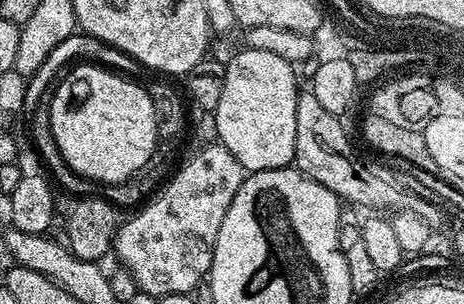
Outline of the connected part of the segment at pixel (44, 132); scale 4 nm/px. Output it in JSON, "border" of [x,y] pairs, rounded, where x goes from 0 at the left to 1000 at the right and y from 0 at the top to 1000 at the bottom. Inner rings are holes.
{"border":[[[95,322],[84,336],[82,355],[67,375],[67,395],[71,395],[71,474],[80,484],[80,500],[88,510],[91,533],[106,549],[108,569],[103,566],[103,576],[112,582],[119,605],[119,589],[123,589],[125,609],[121,605],[121,615],[134,635],[149,635],[155,645],[209,648],[244,674],[252,691],[265,691],[265,684],[287,691],[297,678],[310,674],[349,615],[351,595],[366,563],[364,500],[356,490],[362,484],[343,480],[325,507],[325,520],[317,520],[317,533],[308,533],[308,546],[300,546],[300,559],[291,559],[291,572],[282,572],[265,599],[256,599],[254,605],[211,605],[205,592],[185,592],[157,563],[157,549],[140,530],[136,507],[127,493],[127,480],[119,467],[119,441],[110,428],[110,401],[106,398],[103,326]],[[356,563],[360,563],[358,579]]]}

